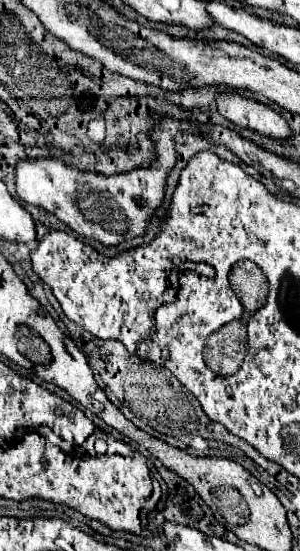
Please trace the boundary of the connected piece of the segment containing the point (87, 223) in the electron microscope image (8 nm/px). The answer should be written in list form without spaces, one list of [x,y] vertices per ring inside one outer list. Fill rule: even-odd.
[[[160,121],[158,129],[154,129],[154,141],[158,151],[158,163],[150,169],[136,169],[120,175],[96,175],[84,173],[74,167],[68,167],[60,159],[36,159],[36,161],[20,161],[16,167],[16,193],[24,203],[44,207],[48,213],[56,215],[64,225],[76,231],[82,237],[96,239],[104,247],[116,247],[122,241],[146,235],[150,219],[156,215],[158,207],[166,195],[166,179],[168,173],[176,165],[176,133],[194,133],[210,143],[224,145],[228,149],[234,147],[236,131],[218,125],[198,125],[196,121]],[[168,143],[168,147],[166,147]],[[162,145],[164,147],[158,147]]]

